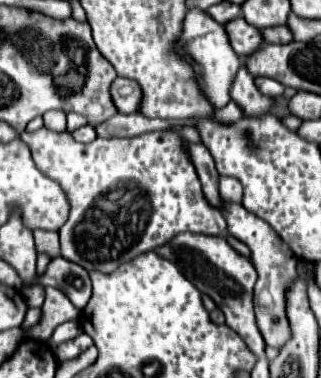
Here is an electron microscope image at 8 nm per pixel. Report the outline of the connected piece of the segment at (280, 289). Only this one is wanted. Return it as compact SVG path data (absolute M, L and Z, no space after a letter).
M222 200L220 210L228 222L228 234L238 238L252 250L252 264L256 266L256 272L258 272L258 282L254 288L256 322L258 322L264 342L268 346L280 350L292 338L290 322L286 316L286 294L288 294L290 286L294 284L294 280L298 278L298 270L296 270L298 258L290 252L290 248L284 244L284 240L278 238L278 234L270 228L270 224L266 224L262 218L250 214L246 208L242 208L242 204Z

